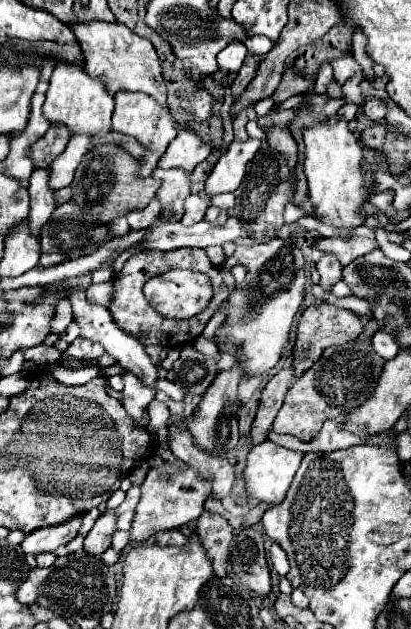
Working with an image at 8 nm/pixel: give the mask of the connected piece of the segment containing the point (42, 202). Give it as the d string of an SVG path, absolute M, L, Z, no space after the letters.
M37 166L29 178L29 196L31 196L31 210L29 210L29 228L35 236L39 236L41 226L49 220L51 212L55 210L55 192L49 188L49 168Z

